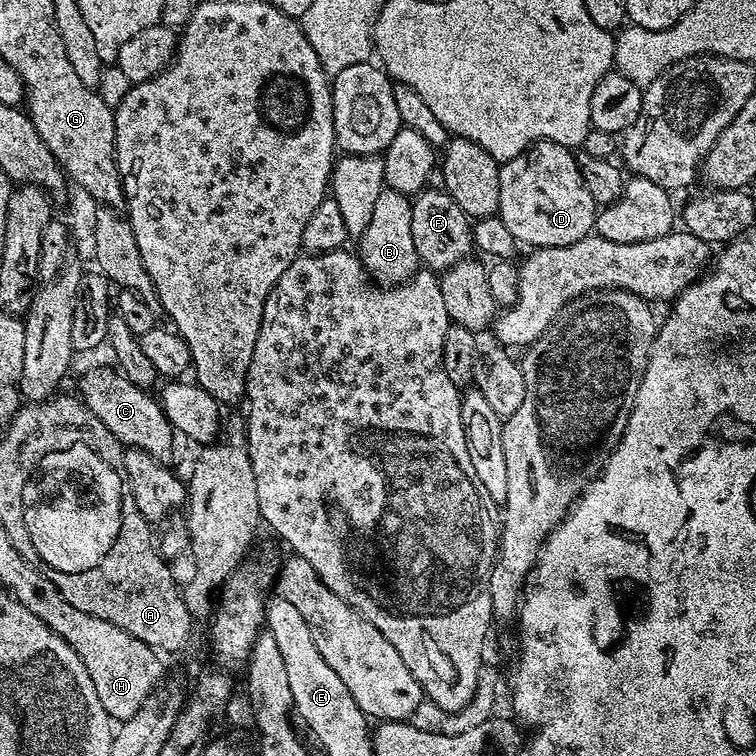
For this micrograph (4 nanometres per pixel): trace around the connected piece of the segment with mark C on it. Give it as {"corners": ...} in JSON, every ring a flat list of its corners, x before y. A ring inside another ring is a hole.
{"corners":[[115,367,92,368,80,380,79,399,98,418,102,418,102,426,118,438,124,448,137,448,146,450,154,458,168,462,171,461,172,447,175,446,177,437,174,435,172,423,160,408,159,399,149,394,145,389,134,386,124,376,124,373],[173,436,173,437,172,437],[176,439,176,440,175,440]]}

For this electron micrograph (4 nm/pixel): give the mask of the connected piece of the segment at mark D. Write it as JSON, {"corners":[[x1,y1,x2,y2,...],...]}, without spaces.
{"corners":[[537,140,522,154,500,164,500,221,529,249,570,246,593,231,598,205,582,182,576,156,553,140]]}

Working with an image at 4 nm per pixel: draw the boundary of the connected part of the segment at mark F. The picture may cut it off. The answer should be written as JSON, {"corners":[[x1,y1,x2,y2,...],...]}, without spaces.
{"corners":[[427,187,423,192,416,193,412,200,410,231,414,234,414,250,418,254,421,265,423,265,425,269,437,274,443,274,450,266,469,259,474,252,472,225,473,221,462,210,462,206,458,206,458,202,454,202,454,198,450,198,450,194,445,192,443,188]]}

